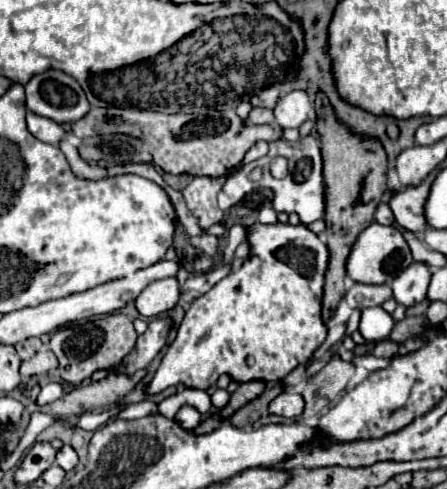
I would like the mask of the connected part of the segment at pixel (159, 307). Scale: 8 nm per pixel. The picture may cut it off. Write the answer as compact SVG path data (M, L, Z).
M176 277L160 279L150 283L136 299L136 309L144 317L156 317L160 313L166 313L176 307L180 299L180 285Z

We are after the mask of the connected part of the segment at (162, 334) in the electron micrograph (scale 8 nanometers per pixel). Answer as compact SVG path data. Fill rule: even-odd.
M152 319L148 323L148 329L138 335L136 339L136 345L132 347L132 351L122 359L122 363L114 369L102 369L102 371L96 371L92 375L92 381L98 381L98 379L104 379L106 375L118 371L118 373L124 373L124 375L132 375L136 373L138 369L144 369L156 355L158 351L166 345L166 337L168 337L168 331L172 329L172 321L170 319Z

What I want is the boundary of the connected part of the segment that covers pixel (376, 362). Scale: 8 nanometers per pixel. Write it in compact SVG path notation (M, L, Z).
M366 355L366 357L356 357L354 359L354 365L356 367L366 367L368 371L376 371L376 369L384 369L392 363L392 357L388 359L380 359L380 357L374 357L374 355Z

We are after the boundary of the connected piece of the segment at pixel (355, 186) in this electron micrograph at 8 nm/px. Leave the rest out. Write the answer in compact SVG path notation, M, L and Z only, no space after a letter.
M318 93L314 99L316 109L316 129L322 151L322 175L324 175L324 223L326 223L326 243L330 249L330 265L324 281L324 309L330 315L344 297L344 263L348 259L348 251L356 241L356 235L364 231L374 221L376 207L386 191L386 173L388 161L386 153L378 139L360 139L352 135L342 123L336 121L334 109L328 99Z

